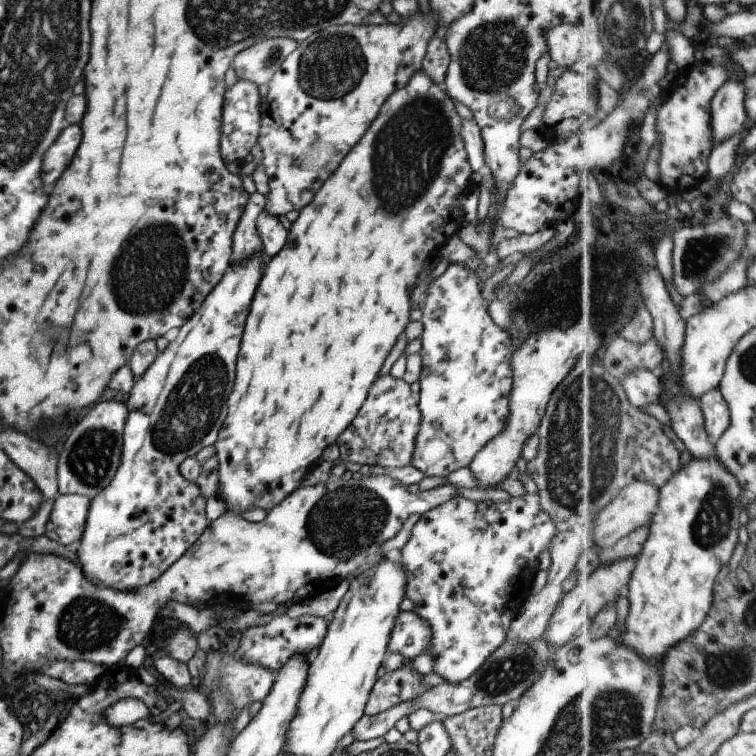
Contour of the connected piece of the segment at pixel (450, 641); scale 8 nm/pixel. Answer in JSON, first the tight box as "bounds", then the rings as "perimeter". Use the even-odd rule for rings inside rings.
{"bounds":[396,492,558,683],"perimeter":[[[527,492],[524,496],[512,496],[508,497],[508,500],[504,502],[494,502],[492,500],[487,501],[472,501],[467,500],[464,497],[454,496],[452,500],[448,500],[446,504],[440,504],[438,508],[429,510],[424,514],[421,514],[420,519],[412,528],[410,539],[399,553],[396,553],[397,558],[400,560],[400,566],[406,574],[406,598],[410,598],[414,602],[413,611],[416,615],[420,616],[422,620],[426,620],[432,628],[432,642],[428,646],[428,652],[432,654],[434,658],[434,672],[444,678],[446,683],[456,683],[470,678],[478,668],[488,660],[488,656],[502,646],[504,640],[507,638],[507,632],[509,631],[511,622],[515,619],[519,608],[525,602],[525,600],[531,595],[531,589],[533,586],[533,580],[536,572],[539,569],[538,556],[549,548],[552,538],[556,536],[558,528],[554,524],[554,520],[550,518],[550,514],[546,514],[540,506],[540,499],[538,493],[530,494]]]}

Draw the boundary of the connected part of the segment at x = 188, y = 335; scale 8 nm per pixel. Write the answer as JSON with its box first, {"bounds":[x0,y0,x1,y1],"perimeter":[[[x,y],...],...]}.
{"bounds":[76,252,267,592],"perimeter":[[[260,252],[244,262],[231,263],[202,306],[180,327],[178,336],[159,353],[142,376],[134,379],[134,386],[125,403],[128,420],[123,432],[120,468],[112,482],[91,499],[84,532],[76,546],[81,572],[84,576],[94,576],[94,580],[106,588],[126,592],[148,586],[208,529],[206,498],[202,496],[198,484],[188,482],[180,474],[179,466],[188,457],[194,457],[204,446],[215,444],[224,424],[244,322],[254,290],[258,288],[267,265],[262,255],[263,252]]]}

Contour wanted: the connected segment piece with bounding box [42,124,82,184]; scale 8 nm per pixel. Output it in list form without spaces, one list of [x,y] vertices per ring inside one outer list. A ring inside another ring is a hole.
[[[78,124],[64,128],[64,132],[56,140],[54,148],[50,148],[46,158],[42,158],[44,160],[44,164],[42,164],[44,184],[52,184],[58,180],[56,176],[62,176],[62,172],[68,168],[70,160],[74,158],[80,142],[82,142],[82,128]]]

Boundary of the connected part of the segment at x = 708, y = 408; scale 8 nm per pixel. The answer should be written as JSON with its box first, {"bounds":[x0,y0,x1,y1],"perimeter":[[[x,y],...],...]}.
{"bounds":[701,388,733,443],"perimeter":[[[719,388],[705,394],[704,398],[701,398],[701,402],[707,420],[708,432],[711,439],[718,443],[733,423],[730,403]]]}

